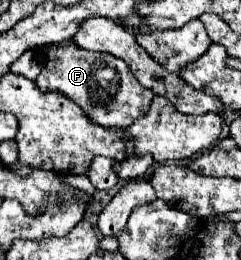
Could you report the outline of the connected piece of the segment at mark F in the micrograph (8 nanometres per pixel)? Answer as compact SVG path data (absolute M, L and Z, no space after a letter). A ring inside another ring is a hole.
M62 41L58 45L44 45L36 49L36 59L40 69L40 75L36 77L36 83L42 91L58 91L64 93L68 99L72 99L78 107L84 109L84 113L98 125L126 131L128 125L142 117L150 103L152 103L152 89L142 87L136 77L132 75L130 67L108 53L94 53L80 49L74 41Z

